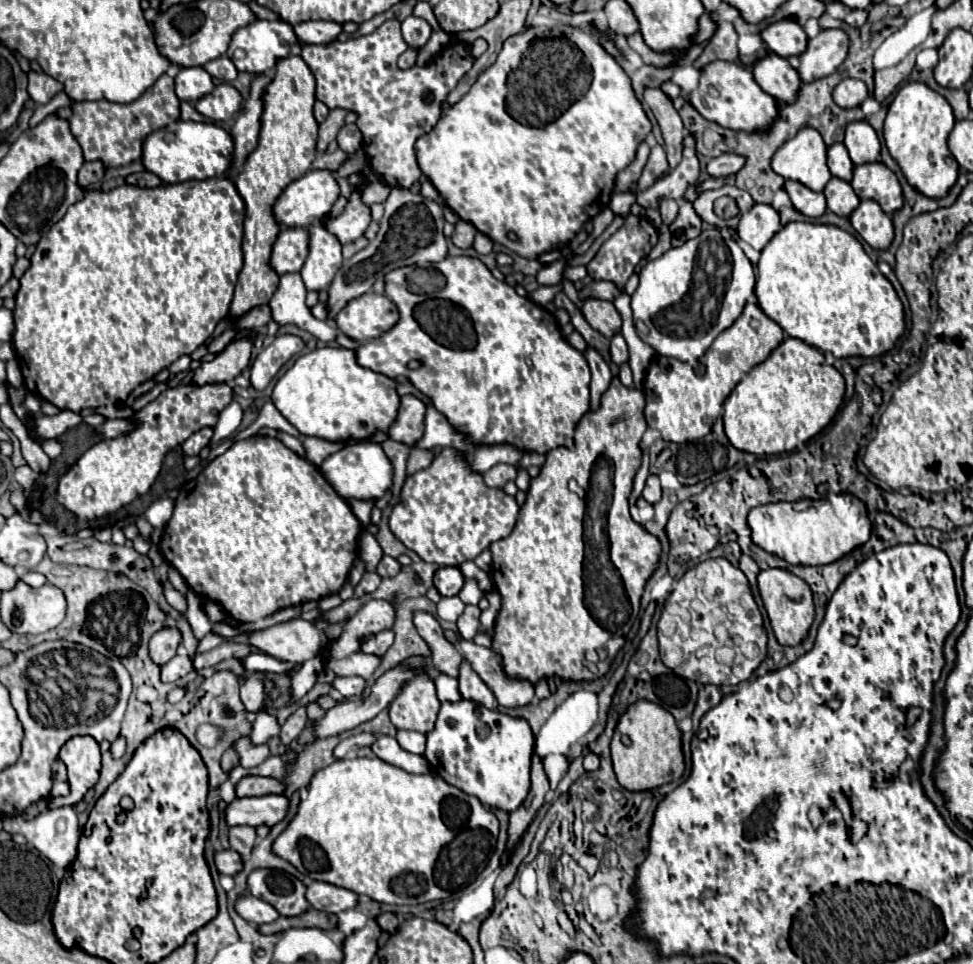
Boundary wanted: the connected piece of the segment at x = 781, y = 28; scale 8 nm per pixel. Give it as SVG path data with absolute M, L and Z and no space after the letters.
M781 19L777 23L767 25L759 37L767 43L771 51L777 51L781 57L799 55L807 47L807 35L801 29L799 23L793 23L791 19Z

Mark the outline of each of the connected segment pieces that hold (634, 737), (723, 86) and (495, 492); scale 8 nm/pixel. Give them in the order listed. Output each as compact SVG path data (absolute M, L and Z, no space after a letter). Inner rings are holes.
M637 701L627 707L627 711L619 717L611 739L611 757L617 781L629 791L647 791L653 787L661 787L673 779L683 775L683 751L681 751L681 731L677 733L677 723L669 711L651 701ZM623 735L629 737L629 745L623 743ZM665 765L665 777L663 777Z
M711 61L701 69L699 87L689 93L689 103L709 121L733 129L733 131L753 131L753 127L765 127L777 111L777 99L757 87L751 71L743 65L731 61Z
M445 447L427 469L421 469L413 475L407 475L401 489L395 511L391 511L389 527L393 535L411 551L415 551L423 561L437 563L439 567L459 567L463 561L475 559L485 551L493 541L505 539L517 521L519 505L515 497L507 495L503 489L491 489L483 483L483 475L471 469L471 463L455 447Z

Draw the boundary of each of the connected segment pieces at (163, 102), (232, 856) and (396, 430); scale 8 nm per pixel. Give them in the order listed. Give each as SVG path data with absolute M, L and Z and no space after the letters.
M165 73L157 79L153 91L145 91L145 95L141 95L141 99L133 103L119 105L119 103L109 103L105 99L79 103L79 111L69 117L69 125L71 133L75 135L75 139L83 149L85 161L101 159L107 167L121 167L141 157L141 145L143 139L153 131L153 121L155 129L161 129L175 119L179 119L179 99L173 89L173 79Z
M223 849L223 851L217 851L215 853L215 865L219 869L219 873L225 873L225 875L235 875L241 871L243 863L241 863L241 855L233 849Z
M403 395L399 415L389 427L389 437L407 445L413 445L423 437L425 431L425 403L415 395Z

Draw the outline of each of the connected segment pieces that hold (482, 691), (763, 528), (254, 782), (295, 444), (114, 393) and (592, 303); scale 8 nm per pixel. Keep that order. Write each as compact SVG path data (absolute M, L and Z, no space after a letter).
M465 657L461 661L461 665L459 665L457 681L459 681L459 691L461 691L461 695L465 699L473 699L475 703L481 703L481 705L493 707L493 709L499 707L493 691L489 691L485 681L477 675L477 671L471 667L471 663Z
M847 492L827 494L803 511L795 511L793 503L787 501L759 505L749 511L749 527L755 545L791 565L833 563L863 545L871 535L871 521L867 517L865 503Z
M243 777L237 783L237 797L253 797L253 795L267 795L281 791L283 791L281 781L267 777Z
M277 433L277 439L281 439L281 441L283 441L291 451L295 451L297 455L305 457L305 449L303 449L303 443L301 443L299 439L295 439L295 437L287 435L287 433Z
M205 179L205 181L183 181L175 185L159 185L153 189L139 189L131 185L115 187L107 193L103 191L87 191L85 197L69 207L65 217L55 223L37 243L37 249L31 257L31 267L19 279L21 287L15 295L17 307L15 315L15 331L13 331L13 345L17 337L17 361L23 373L25 387L39 395L41 399L57 405L59 409L79 411L85 407L109 407L115 405L121 397L127 397L135 387L153 379L161 369L169 367L177 357L191 355L199 345L203 345L215 331L217 323L229 313L233 301L233 289L237 283L237 275L243 267L243 249L241 249L241 223L245 217L245 205L237 195L233 181L227 179Z
M585 299L581 313L587 319L587 323L595 331L603 333L605 337L611 337L621 329L621 317L619 317L619 313L617 313L617 309L613 307L611 301Z

